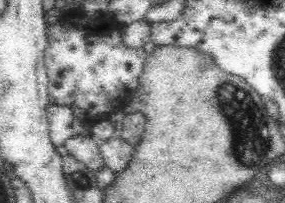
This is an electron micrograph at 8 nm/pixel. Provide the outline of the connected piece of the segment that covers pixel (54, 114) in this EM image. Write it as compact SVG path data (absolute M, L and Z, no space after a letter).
M49 105L47 115L50 141L55 146L63 146L76 135L90 135L91 125L83 123L68 106Z

